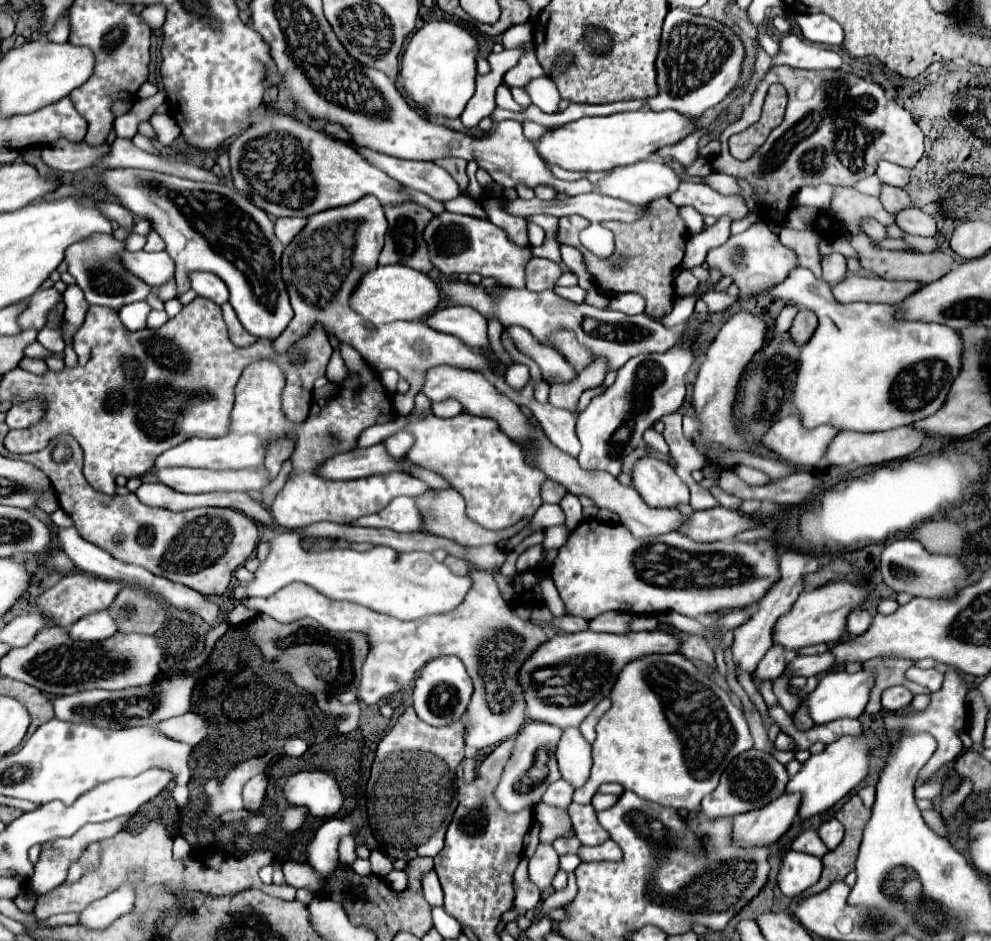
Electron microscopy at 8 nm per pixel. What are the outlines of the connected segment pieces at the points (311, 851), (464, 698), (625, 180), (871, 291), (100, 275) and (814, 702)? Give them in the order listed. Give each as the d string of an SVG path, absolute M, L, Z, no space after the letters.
M330 818L326 820L314 840L306 848L306 860L320 872L320 874L330 874L338 866L338 842L342 836L350 834L350 826L342 822L340 818Z
M442 656L432 662L428 662L420 678L416 678L414 692L412 692L412 706L420 720L424 720L430 726L448 726L458 720L462 720L468 702L472 696L472 680L466 674L466 668L460 658L456 656Z
M646 160L612 170L610 176L598 182L598 190L606 196L644 206L656 198L674 194L682 182L682 174L678 174L666 162Z
M852 276L832 288L832 294L838 302L884 302L898 304L910 294L922 288L920 282L908 280L884 280L884 278L860 278Z
M104 234L98 238L90 238L90 242L78 242L78 244L70 246L70 250L66 252L68 272L76 278L76 284L82 288L82 292L90 304L108 306L108 308L118 310L126 304L144 300L148 296L150 286L144 284L140 278L126 274L126 270L122 270L122 266L118 266L118 258L114 258L114 254L118 254L118 250L124 250L124 244L120 240L114 240L112 236Z
M830 670L828 674L824 674L820 678L818 688L812 694L808 694L810 716L816 724L826 724L826 722L832 722L832 720L838 720L844 716L858 718L870 700L872 688L874 688L872 670L860 670L854 674L848 674L846 670Z

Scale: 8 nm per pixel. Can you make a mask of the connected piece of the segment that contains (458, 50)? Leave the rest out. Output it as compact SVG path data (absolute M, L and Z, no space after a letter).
M432 20L428 24L424 24L412 36L412 40L402 56L400 76L404 78L404 88L406 88L408 96L418 106L422 106L428 114L458 118L464 112L468 100L474 96L474 90L476 90L476 58L478 58L478 42L470 32L466 32L464 28L460 28L458 24L448 22L448 20Z

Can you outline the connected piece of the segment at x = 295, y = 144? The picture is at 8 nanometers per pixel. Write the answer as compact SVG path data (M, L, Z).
M276 88L266 92L260 120L244 130L228 148L234 188L246 194L260 210L274 218L312 216L328 208L356 202L366 194L374 194L382 206L410 200L398 182L380 168L368 164L346 142L310 128L306 120L274 110L276 96Z

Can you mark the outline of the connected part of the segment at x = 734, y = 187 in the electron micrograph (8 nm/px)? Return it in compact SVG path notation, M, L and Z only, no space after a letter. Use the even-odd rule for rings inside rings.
M712 172L712 174L710 174L710 176L706 176L704 180L706 180L706 184L708 184L708 186L712 186L714 190L718 190L720 194L740 194L738 184L736 184L736 180L734 180L732 176Z

